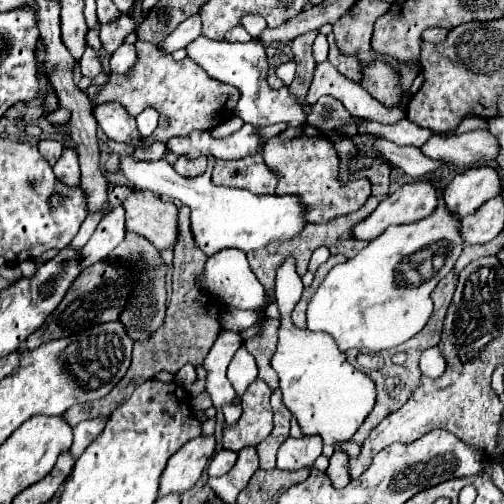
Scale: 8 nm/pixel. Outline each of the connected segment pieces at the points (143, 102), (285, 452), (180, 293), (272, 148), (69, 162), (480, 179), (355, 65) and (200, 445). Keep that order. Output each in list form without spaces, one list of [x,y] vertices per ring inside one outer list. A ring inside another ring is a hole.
[[[136,42],[136,50],[140,52],[140,62],[132,68],[130,76],[110,74],[110,82],[94,96],[94,104],[104,102],[120,102],[130,116],[138,116],[144,108],[156,108],[162,116],[168,118],[166,128],[156,128],[152,136],[144,138],[143,144],[150,146],[152,142],[168,142],[174,136],[188,136],[188,132],[196,128],[214,128],[226,122],[240,100],[238,88],[228,84],[220,84],[212,80],[192,58],[184,58],[176,62],[170,54],[160,52],[150,42]]]
[[[320,436],[288,438],[278,448],[276,467],[282,470],[300,470],[312,466],[322,454]]]
[[[182,206],[178,210],[178,240],[174,246],[174,292],[168,304],[168,312],[166,312],[166,322],[164,328],[160,328],[160,332],[156,332],[156,336],[152,336],[152,340],[148,340],[148,344],[134,344],[134,356],[130,362],[128,372],[124,374],[124,378],[112,388],[110,394],[106,394],[104,398],[92,402],[92,404],[76,404],[76,408],[70,408],[68,412],[64,412],[64,420],[74,428],[78,422],[92,418],[92,416],[110,416],[130,394],[132,390],[146,382],[148,378],[154,378],[158,372],[166,370],[176,374],[182,364],[202,364],[206,354],[210,352],[220,332],[223,331],[222,326],[218,330],[218,304],[204,292],[198,290],[196,280],[202,272],[206,264],[204,252],[200,252],[200,248],[196,248],[196,244],[192,244],[192,232],[190,232],[190,208]]]
[[[308,124],[300,128],[288,128],[282,134],[270,138],[264,146],[266,166],[278,174],[276,196],[298,196],[304,206],[308,222],[328,222],[330,218],[356,212],[364,206],[370,194],[368,180],[352,180],[348,184],[338,182],[338,156],[326,134]]]
[[[66,148],[60,156],[60,160],[54,166],[56,178],[64,182],[66,186],[78,186],[80,184],[80,166],[78,166],[78,156],[76,150]]]
[[[482,166],[456,174],[452,182],[444,188],[444,202],[454,216],[464,218],[474,214],[486,200],[498,194],[500,194],[498,172],[488,166]]]
[[[328,34],[328,42],[330,42],[328,60],[332,62],[332,66],[334,66],[340,74],[344,74],[346,78],[360,82],[360,62],[358,62],[354,56],[348,56],[348,54],[342,54],[342,52],[340,52],[340,48],[338,48],[336,42],[334,42],[334,34]]]
[[[198,436],[196,440],[184,444],[184,448],[180,448],[176,454],[172,454],[166,470],[160,476],[158,498],[164,498],[172,492],[182,494],[190,490],[198,482],[208,460],[214,456],[214,448],[214,436]]]

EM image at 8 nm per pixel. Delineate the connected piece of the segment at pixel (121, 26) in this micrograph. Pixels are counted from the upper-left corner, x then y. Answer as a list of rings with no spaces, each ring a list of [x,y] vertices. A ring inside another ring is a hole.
[[[126,14],[122,18],[118,18],[116,22],[112,22],[112,24],[100,26],[100,40],[102,40],[104,52],[114,54],[124,44],[124,38],[134,30],[134,26],[136,26],[134,18],[126,16]]]

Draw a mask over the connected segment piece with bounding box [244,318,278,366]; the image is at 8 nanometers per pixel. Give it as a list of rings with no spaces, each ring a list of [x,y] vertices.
[[[266,318],[260,334],[256,338],[250,338],[244,342],[248,352],[256,358],[258,366],[270,366],[270,358],[276,350],[276,330],[278,330],[278,322],[270,322]]]

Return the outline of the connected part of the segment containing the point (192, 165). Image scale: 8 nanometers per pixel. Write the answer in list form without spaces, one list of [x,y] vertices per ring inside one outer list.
[[[180,156],[173,168],[181,176],[190,178],[203,174],[207,168],[207,158],[200,156],[194,160],[186,158],[186,156]]]

